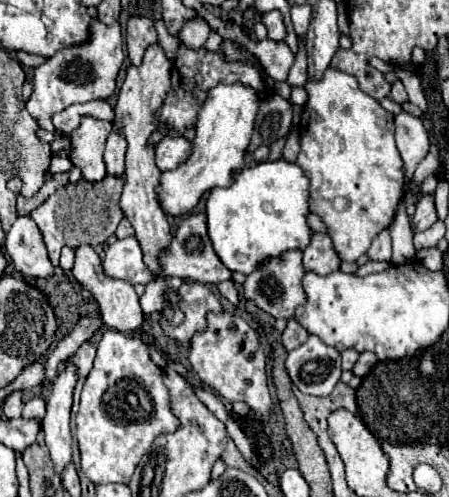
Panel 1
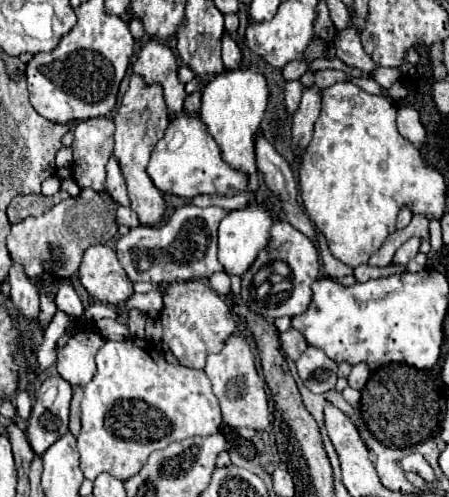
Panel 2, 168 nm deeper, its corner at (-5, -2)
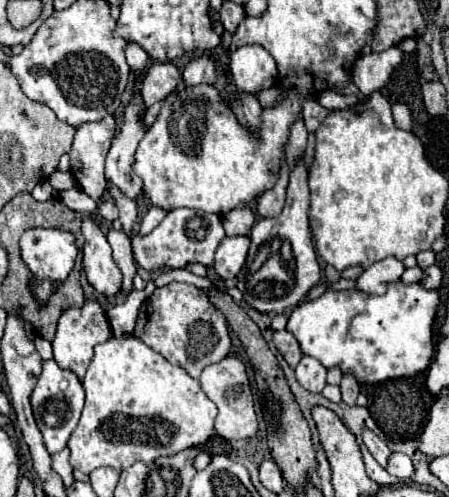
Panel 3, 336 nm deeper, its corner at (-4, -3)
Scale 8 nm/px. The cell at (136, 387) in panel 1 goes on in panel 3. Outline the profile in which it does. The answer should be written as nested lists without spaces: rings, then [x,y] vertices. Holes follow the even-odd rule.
[[[110,338],[94,348],[94,360],[82,380],[86,390],[86,406],[80,416],[76,430],[70,436],[70,464],[74,470],[90,474],[96,468],[110,466],[118,472],[126,470],[134,462],[154,462],[160,456],[174,454],[188,446],[202,446],[210,436],[216,434],[214,418],[216,406],[200,388],[200,380],[192,378],[180,366],[170,364],[140,338]]]

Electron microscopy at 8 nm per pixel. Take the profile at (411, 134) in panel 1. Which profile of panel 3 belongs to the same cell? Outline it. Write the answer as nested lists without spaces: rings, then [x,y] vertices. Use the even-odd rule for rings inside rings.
[[[394,104],[392,106],[392,116],[394,116],[394,124],[400,130],[412,130],[412,114],[410,114],[406,104]]]

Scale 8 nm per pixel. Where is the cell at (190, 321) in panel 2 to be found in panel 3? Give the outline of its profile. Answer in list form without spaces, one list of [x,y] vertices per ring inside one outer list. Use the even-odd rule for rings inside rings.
[[[170,282],[168,286],[156,288],[152,296],[146,302],[142,302],[134,336],[142,338],[142,342],[146,342],[150,348],[162,354],[170,364],[182,366],[192,378],[198,378],[208,364],[220,362],[230,352],[230,346],[232,346],[230,330],[228,330],[224,314],[210,302],[206,292],[202,292],[200,288],[192,284],[184,284],[184,282]]]

